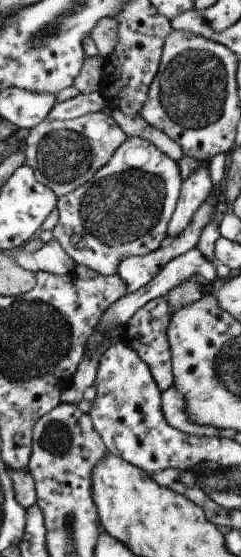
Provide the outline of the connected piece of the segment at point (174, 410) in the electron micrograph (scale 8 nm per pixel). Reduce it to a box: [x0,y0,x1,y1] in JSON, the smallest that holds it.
[161,387,218,437]

